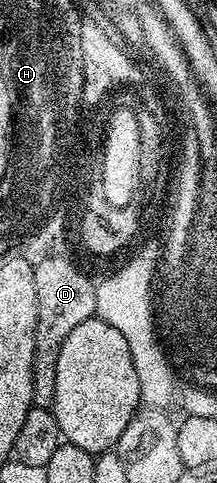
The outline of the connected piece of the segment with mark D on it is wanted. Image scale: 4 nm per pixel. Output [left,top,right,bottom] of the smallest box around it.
[33,257,97,409]

